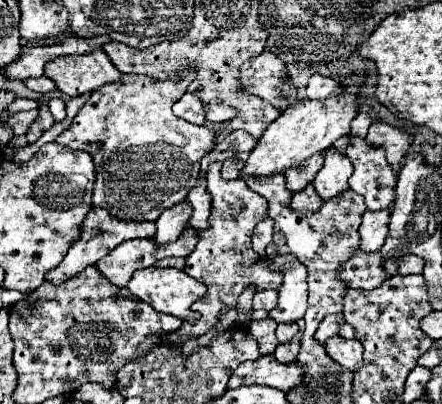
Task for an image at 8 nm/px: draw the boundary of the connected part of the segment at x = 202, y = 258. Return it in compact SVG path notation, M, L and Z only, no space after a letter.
M211 164L207 172L207 192L211 194L211 216L209 216L209 228L199 230L199 242L195 250L185 258L185 272L203 284L207 284L207 296L205 300L197 302L193 310L199 310L201 318L195 324L185 322L179 330L167 334L163 338L165 346L171 346L171 350L179 350L183 346L183 338L199 338L207 330L211 330L217 320L221 318L221 312L231 306L235 308L237 298L241 292L249 286L259 290L279 290L279 282L283 282L283 274L269 268L269 258L261 258L251 248L251 234L255 226L267 218L267 200L255 192L249 190L245 180L237 178L231 182L221 180L219 176L221 164Z

